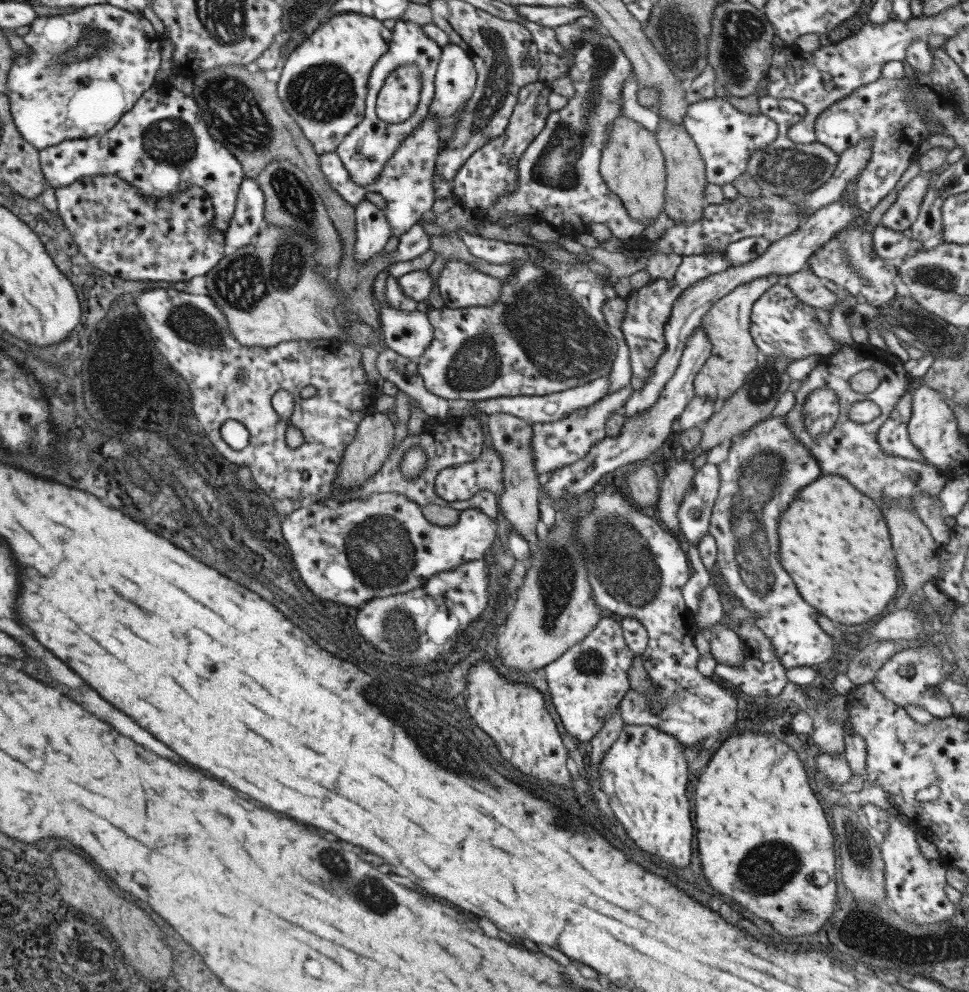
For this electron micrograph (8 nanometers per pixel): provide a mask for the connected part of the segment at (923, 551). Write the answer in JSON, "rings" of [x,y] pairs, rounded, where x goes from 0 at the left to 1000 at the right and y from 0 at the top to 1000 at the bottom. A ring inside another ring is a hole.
{"rings":[[[907,508],[907,510],[913,518],[913,526],[915,526],[917,540],[920,540],[920,550],[924,554],[924,565],[932,577],[932,587],[934,587],[934,597],[926,605],[926,613],[934,613],[934,611],[938,611],[942,601],[948,599],[948,593],[953,591],[953,587],[969,581],[969,575],[971,575],[971,565],[967,560],[969,550],[965,548],[963,538],[957,532],[957,528],[953,528],[950,522],[944,520],[942,516],[926,512],[926,510],[915,510],[915,508]]]}

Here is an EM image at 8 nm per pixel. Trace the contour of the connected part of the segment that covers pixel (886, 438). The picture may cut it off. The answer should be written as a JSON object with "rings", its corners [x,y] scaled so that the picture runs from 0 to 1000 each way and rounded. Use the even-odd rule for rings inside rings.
{"rings":[[[942,393],[934,395],[930,403],[924,407],[922,415],[905,435],[905,448],[913,460],[928,460],[934,464],[955,466],[955,462],[948,458],[944,448],[940,448],[940,442],[936,438],[936,425],[940,421],[940,401]]]}

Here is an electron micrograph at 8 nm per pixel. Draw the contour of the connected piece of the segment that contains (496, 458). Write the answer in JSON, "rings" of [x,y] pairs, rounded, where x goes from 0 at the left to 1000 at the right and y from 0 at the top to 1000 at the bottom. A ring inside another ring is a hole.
{"rings":[[[501,450],[488,466],[457,472],[449,482],[449,498],[461,506],[484,504],[492,496],[507,496],[513,502],[521,496],[519,460],[511,452]]]}

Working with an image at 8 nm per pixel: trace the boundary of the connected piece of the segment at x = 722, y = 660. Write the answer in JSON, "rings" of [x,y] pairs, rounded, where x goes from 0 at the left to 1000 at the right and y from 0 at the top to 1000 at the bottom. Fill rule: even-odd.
{"rings":[[[738,629],[728,637],[734,651],[734,661],[740,669],[748,669],[754,673],[765,673],[769,667],[769,651],[763,645],[761,637],[756,633],[748,633],[744,629]]]}

